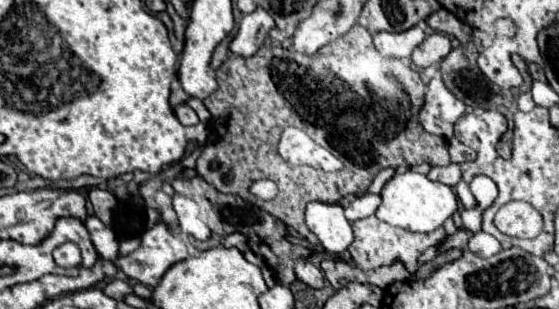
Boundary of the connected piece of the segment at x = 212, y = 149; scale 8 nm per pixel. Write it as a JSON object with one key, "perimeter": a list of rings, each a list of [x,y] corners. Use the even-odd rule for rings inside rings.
{"perimeter":[[[361,25],[351,27],[343,37],[327,43],[317,55],[311,57],[283,47],[261,47],[253,57],[237,57],[229,53],[229,59],[221,65],[221,69],[217,69],[215,75],[219,89],[203,103],[213,119],[213,141],[219,143],[205,145],[201,157],[197,159],[197,173],[211,183],[211,163],[217,161],[221,169],[221,193],[235,193],[265,209],[287,227],[303,235],[311,245],[317,245],[319,239],[307,229],[303,219],[307,201],[299,205],[299,199],[311,197],[311,201],[341,201],[349,193],[363,195],[381,169],[421,163],[429,163],[431,167],[451,163],[447,141],[439,135],[427,133],[417,119],[425,97],[425,83],[419,73],[399,59],[383,57],[375,49],[371,33]],[[283,117],[291,119],[283,121],[283,125],[305,129],[315,143],[331,149],[333,155],[343,159],[345,167],[337,173],[323,173],[311,167],[293,167],[283,161],[277,153],[277,137],[283,127],[273,127]],[[223,141],[231,141],[231,145],[223,147]],[[235,141],[253,141],[253,149],[257,149],[255,169],[235,165],[239,163],[237,155],[235,159],[231,157]],[[227,173],[233,175],[231,183],[225,183]],[[315,177],[319,177],[319,185],[315,185]],[[257,179],[271,179],[277,183],[279,193],[273,201],[261,201],[249,193],[249,185]]]}

